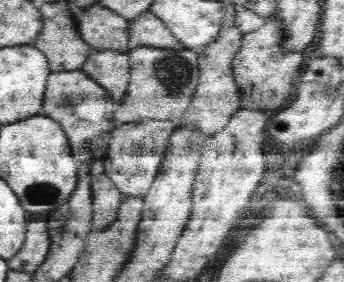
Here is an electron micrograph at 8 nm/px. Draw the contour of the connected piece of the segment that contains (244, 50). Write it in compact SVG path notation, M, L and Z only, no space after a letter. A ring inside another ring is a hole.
M271 16L266 26L243 37L240 49L232 62L231 72L240 92L241 108L244 112L266 113L267 110L280 112L280 108L286 106L286 102L291 100L295 90L302 83L301 75L306 68L302 64L303 55L296 53L284 57L277 48L280 42L282 42L281 31Z

